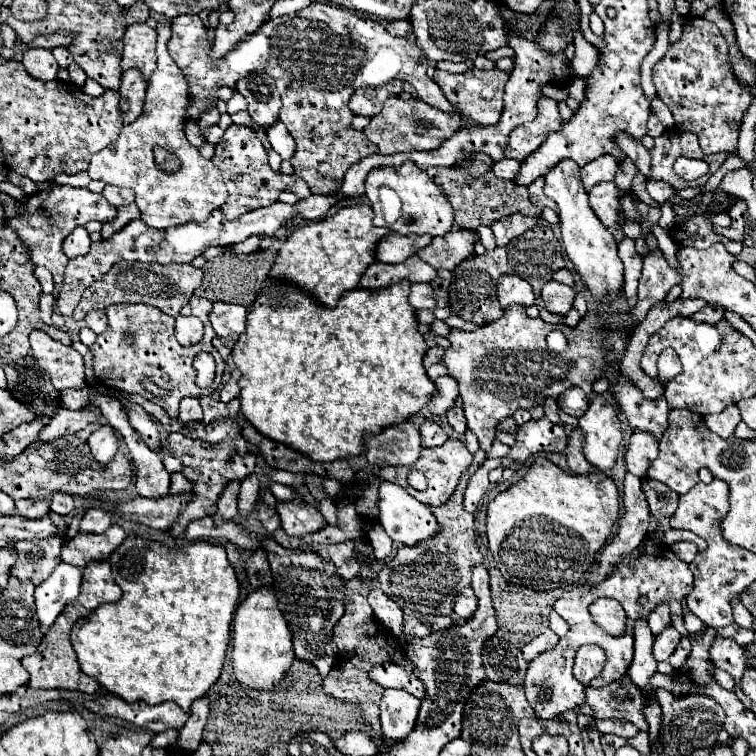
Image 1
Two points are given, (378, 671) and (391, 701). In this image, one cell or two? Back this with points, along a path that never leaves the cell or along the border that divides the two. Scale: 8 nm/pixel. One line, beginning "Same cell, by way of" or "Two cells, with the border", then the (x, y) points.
Two cells, with the border (385, 689), (405, 690), (406, 692), (412, 694), (412, 696), (416, 696), (416, 698), (421, 699)

